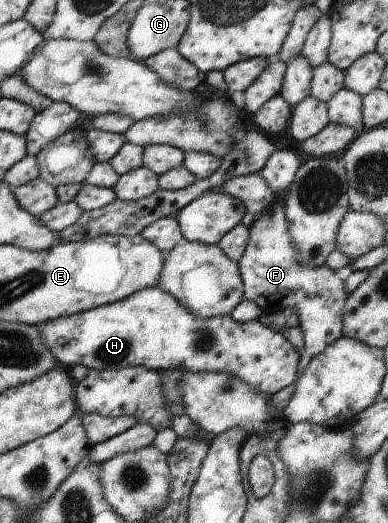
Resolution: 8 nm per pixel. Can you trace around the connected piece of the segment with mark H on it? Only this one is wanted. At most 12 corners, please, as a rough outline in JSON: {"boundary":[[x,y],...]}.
{"boundary":[[149,287],[38,326],[68,369],[298,379],[258,320],[200,319]]}

